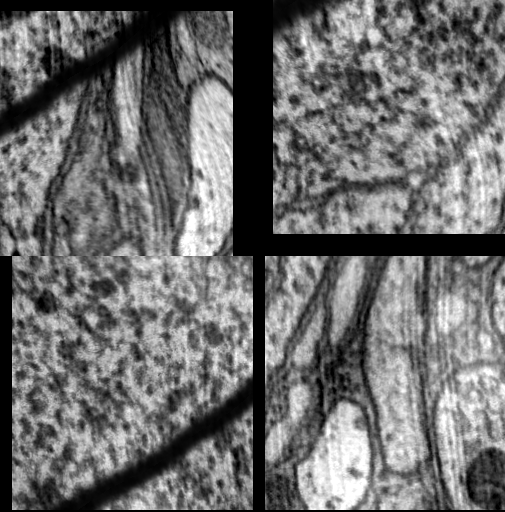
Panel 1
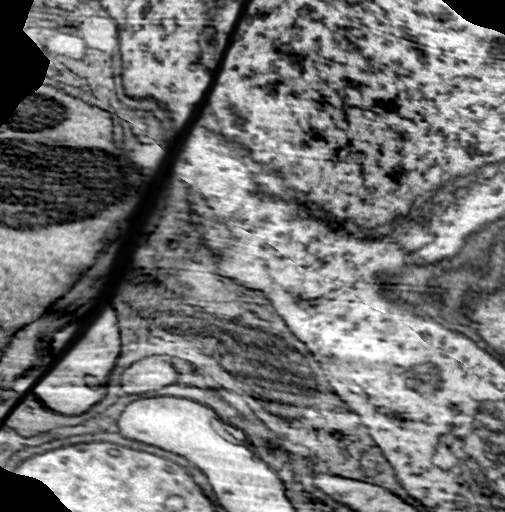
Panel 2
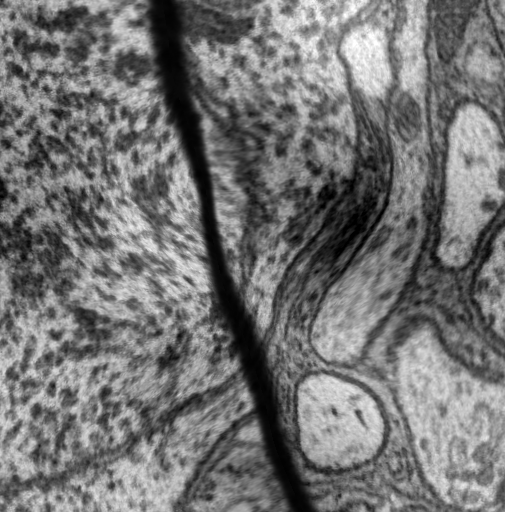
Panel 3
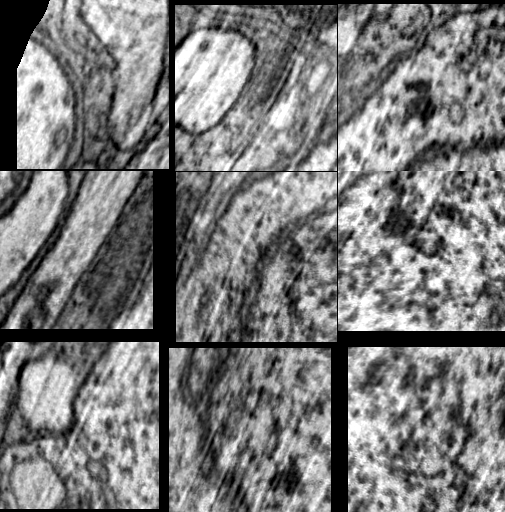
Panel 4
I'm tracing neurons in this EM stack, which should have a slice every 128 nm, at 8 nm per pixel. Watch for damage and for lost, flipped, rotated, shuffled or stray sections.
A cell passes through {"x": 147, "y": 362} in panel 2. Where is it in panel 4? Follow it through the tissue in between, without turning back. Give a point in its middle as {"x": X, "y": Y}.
{"x": 128, "y": 10}

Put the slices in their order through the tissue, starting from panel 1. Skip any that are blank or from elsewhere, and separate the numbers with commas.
1, 3, 4, 2

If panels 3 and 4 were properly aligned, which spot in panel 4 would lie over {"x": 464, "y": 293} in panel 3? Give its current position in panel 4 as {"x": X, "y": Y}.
{"x": 83, "y": 132}

